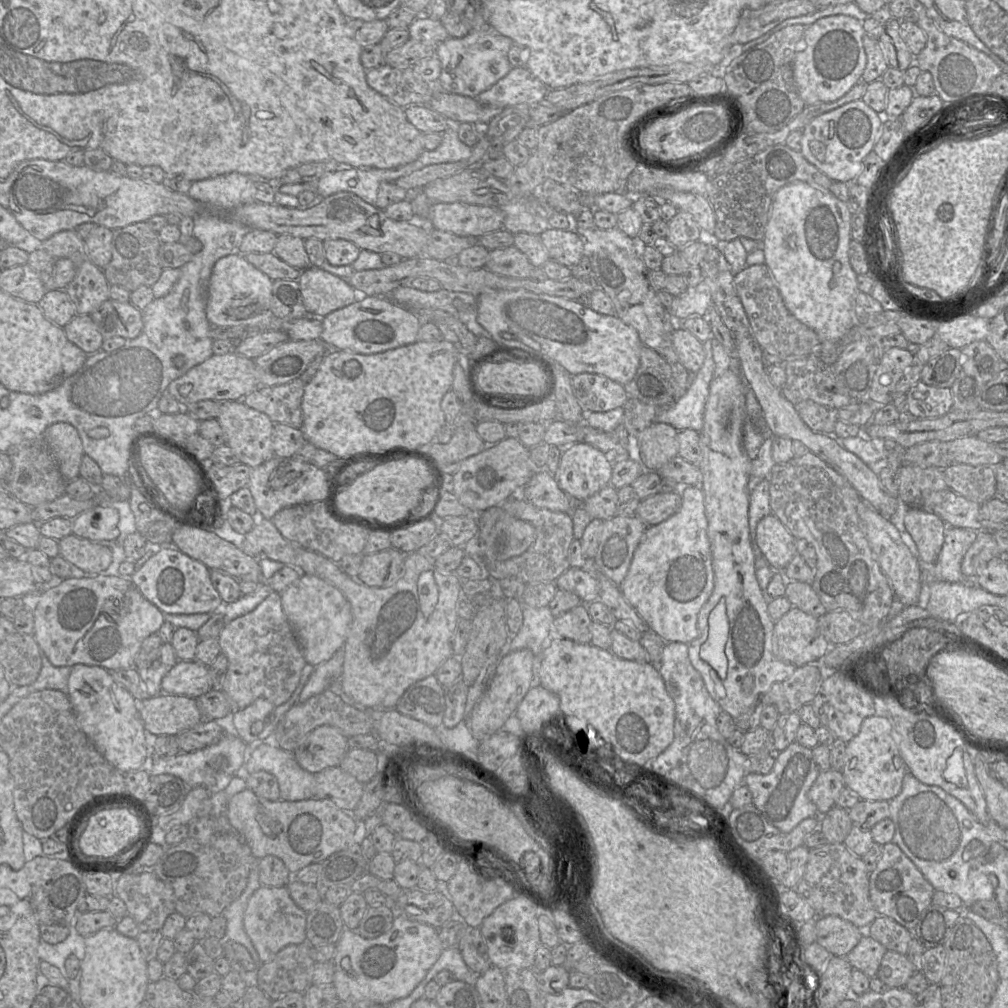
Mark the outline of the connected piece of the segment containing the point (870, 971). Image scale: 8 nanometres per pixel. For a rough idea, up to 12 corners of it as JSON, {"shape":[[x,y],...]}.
{"shape":[[863,933],[846,960],[869,978],[877,977],[887,949]]}

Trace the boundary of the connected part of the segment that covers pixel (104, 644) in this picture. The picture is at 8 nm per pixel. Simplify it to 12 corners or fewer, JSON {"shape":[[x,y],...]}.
{"shape":[[73,576],[34,600],[55,667],[132,668],[164,613],[130,577]]}

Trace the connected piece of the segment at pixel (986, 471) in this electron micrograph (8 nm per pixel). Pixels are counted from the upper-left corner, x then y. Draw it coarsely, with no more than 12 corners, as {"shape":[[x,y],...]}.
{"shape":[[951,464],[949,489],[983,504],[996,497],[995,465]]}

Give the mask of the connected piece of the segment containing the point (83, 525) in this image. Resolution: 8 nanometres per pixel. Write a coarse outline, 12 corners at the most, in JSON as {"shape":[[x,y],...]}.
{"shape":[[116,505],[72,520],[72,533],[94,542],[120,536]]}

